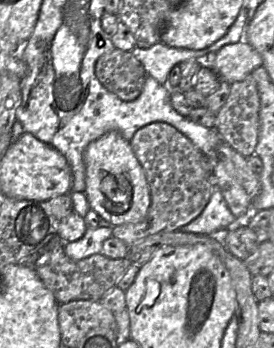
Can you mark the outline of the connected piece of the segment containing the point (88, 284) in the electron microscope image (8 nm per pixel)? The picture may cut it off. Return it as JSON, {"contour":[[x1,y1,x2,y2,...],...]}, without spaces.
{"contour":[[64,245,38,251,34,269,44,285,52,291,59,304,71,300,99,301,117,285,120,277,132,265,128,257,111,259,97,253,81,260,72,260,64,251]]}

